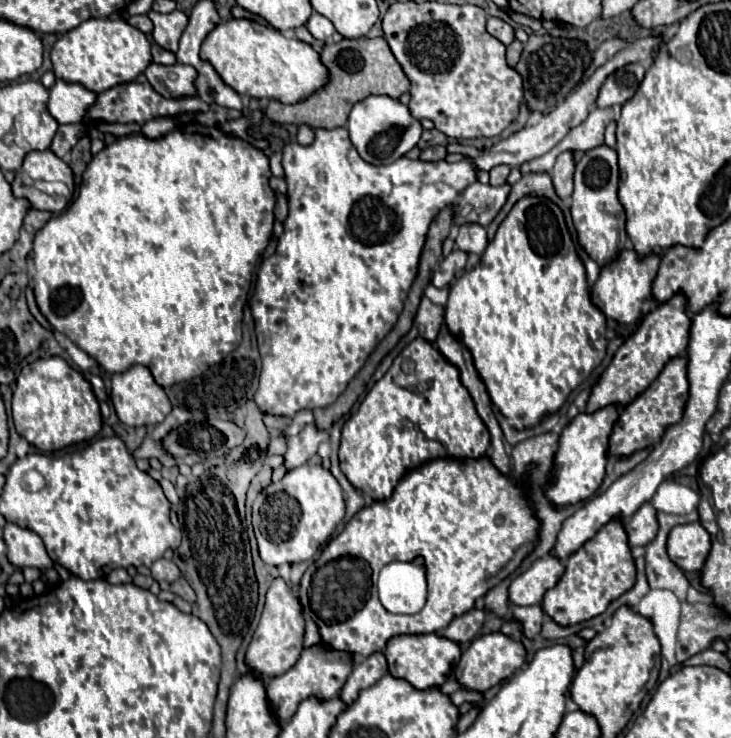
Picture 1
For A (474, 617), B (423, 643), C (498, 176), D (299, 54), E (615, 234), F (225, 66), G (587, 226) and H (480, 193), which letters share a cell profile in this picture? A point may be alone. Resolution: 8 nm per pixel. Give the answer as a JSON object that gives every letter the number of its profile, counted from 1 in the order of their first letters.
{"A":1,"B":2,"C":3,"D":4,"E":5,"F":4,"G":5,"H":6}

